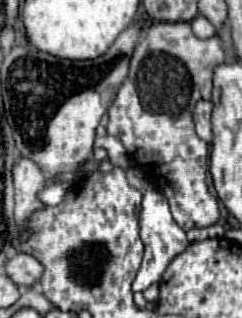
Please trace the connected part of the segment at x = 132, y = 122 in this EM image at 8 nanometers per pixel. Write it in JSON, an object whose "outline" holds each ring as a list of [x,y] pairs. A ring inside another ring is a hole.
{"outline":[[[154,23],[144,31],[140,45],[136,45],[136,53],[132,55],[128,77],[116,95],[114,105],[108,111],[108,117],[110,117],[108,135],[118,137],[122,145],[126,147],[126,151],[130,153],[132,163],[140,171],[144,171],[150,183],[160,187],[160,191],[170,203],[174,221],[184,231],[194,229],[194,227],[210,227],[210,225],[216,225],[220,219],[218,201],[208,191],[208,185],[206,185],[210,147],[196,135],[192,111],[200,99],[210,99],[212,69],[224,61],[226,57],[220,47],[220,37],[198,39],[192,33],[190,23]]]}

